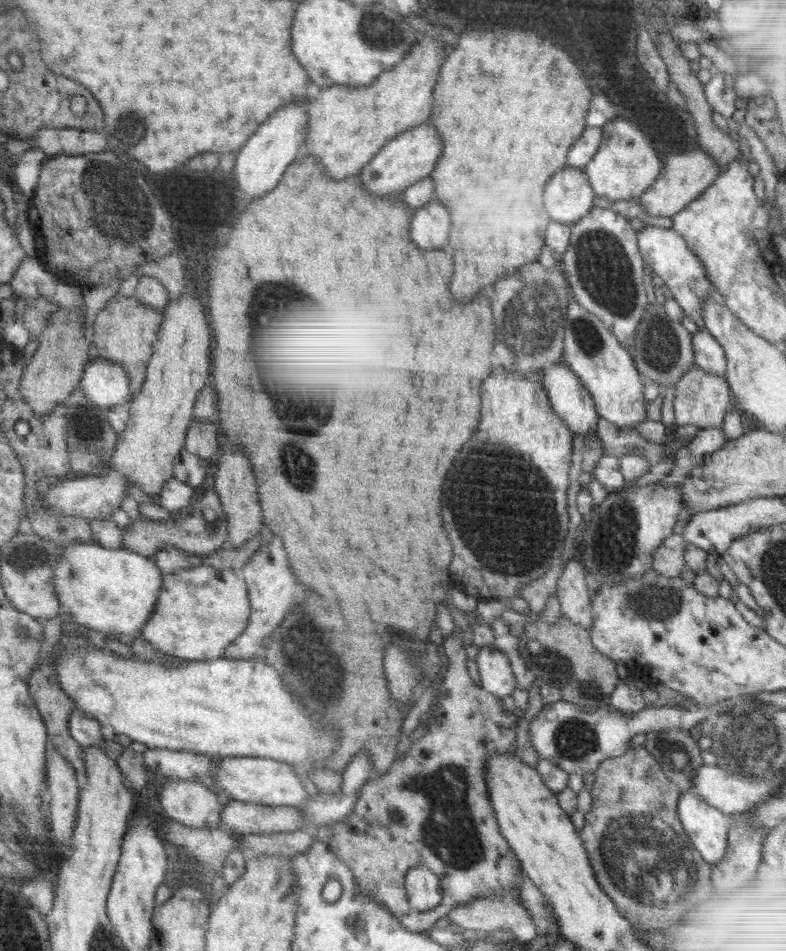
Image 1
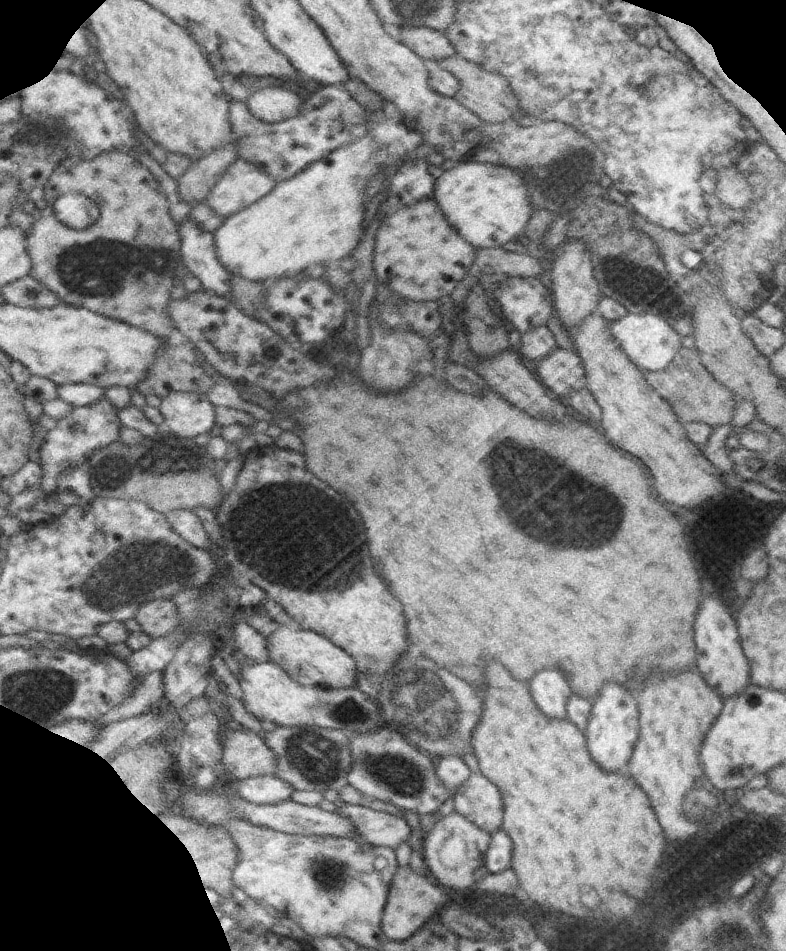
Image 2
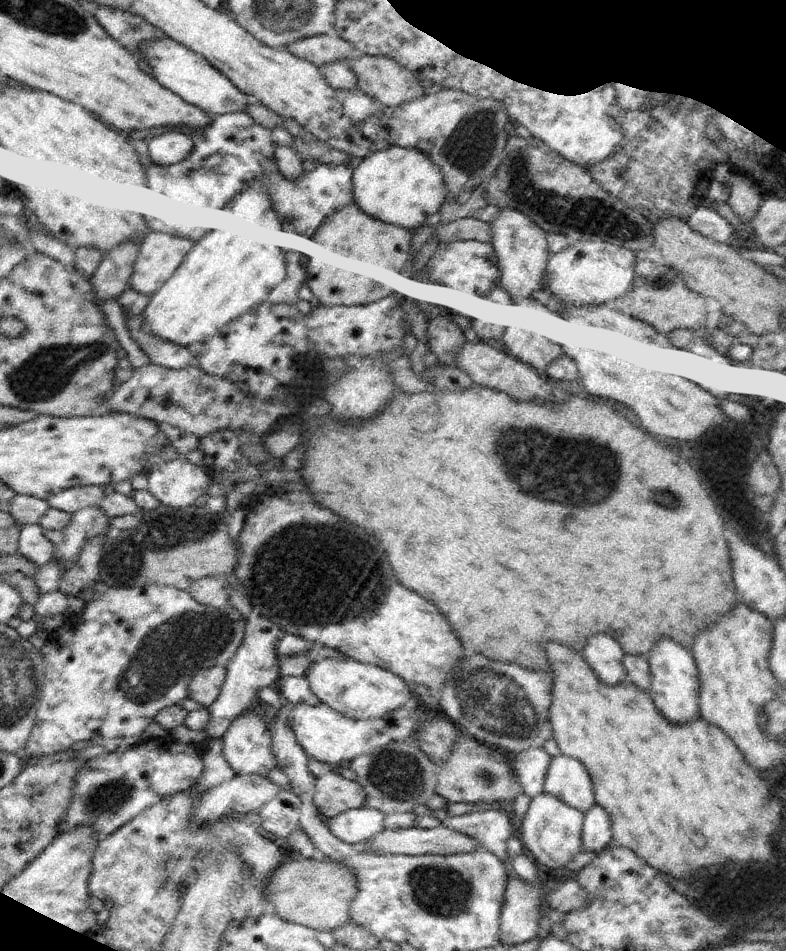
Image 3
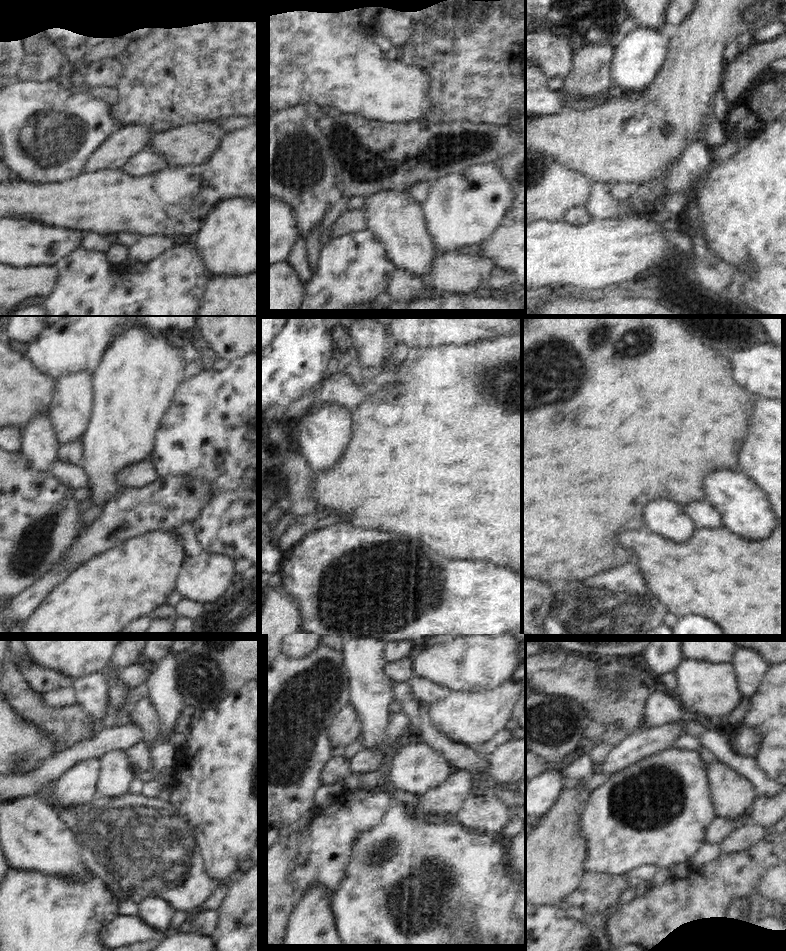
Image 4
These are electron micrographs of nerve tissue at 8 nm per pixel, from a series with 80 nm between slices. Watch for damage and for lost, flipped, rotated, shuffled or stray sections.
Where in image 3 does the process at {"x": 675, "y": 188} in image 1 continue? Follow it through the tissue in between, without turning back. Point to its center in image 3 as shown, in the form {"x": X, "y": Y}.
{"x": 518, "y": 923}

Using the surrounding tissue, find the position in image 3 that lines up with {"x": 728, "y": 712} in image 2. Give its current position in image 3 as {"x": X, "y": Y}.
{"x": 777, "y": 622}

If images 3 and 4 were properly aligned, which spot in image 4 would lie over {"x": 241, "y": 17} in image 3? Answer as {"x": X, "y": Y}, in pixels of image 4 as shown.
{"x": 21, "y": 167}

